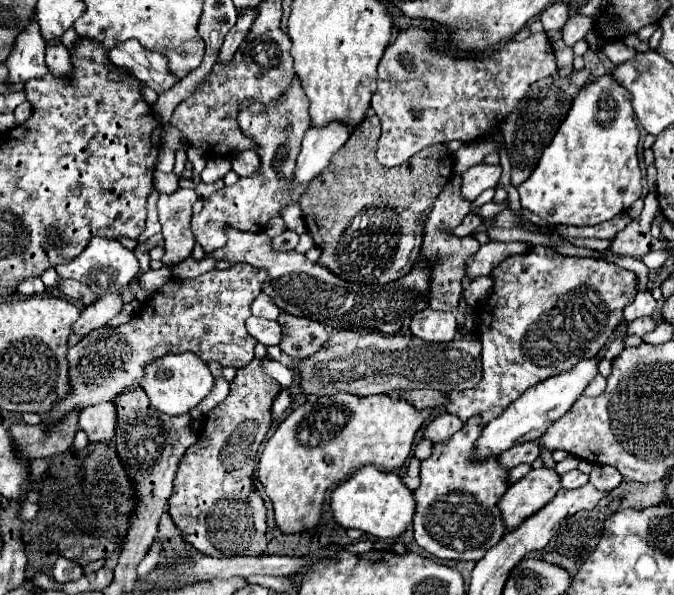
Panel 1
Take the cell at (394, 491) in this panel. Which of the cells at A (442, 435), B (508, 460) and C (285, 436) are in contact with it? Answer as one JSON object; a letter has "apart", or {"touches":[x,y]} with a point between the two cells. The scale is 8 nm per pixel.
{"A":"apart","B":"apart","C":{"touches":[362,467]}}

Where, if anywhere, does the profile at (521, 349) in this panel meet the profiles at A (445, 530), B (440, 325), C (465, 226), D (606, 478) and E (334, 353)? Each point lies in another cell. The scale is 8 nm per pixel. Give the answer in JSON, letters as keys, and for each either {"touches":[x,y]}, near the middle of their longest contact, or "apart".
{"A":{"touches":[472,417]},"B":"apart","C":"apart","D":"apart","E":{"touches":[481,365]}}

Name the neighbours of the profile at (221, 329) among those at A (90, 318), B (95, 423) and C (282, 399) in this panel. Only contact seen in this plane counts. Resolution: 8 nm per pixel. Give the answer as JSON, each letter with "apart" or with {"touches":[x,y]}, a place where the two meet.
{"A":{"touches":[94,329]},"B":{"touches":[96,403]},"C":"apart"}

